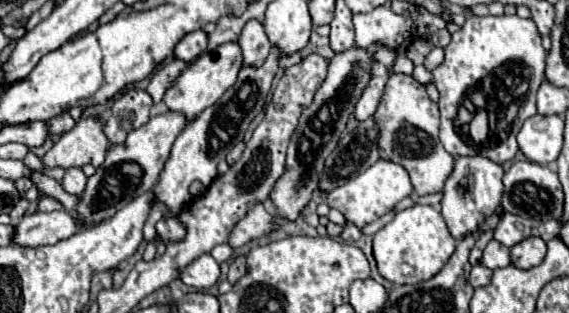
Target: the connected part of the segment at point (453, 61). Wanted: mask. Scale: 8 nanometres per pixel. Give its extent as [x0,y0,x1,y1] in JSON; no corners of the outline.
[433,16,545,164]

